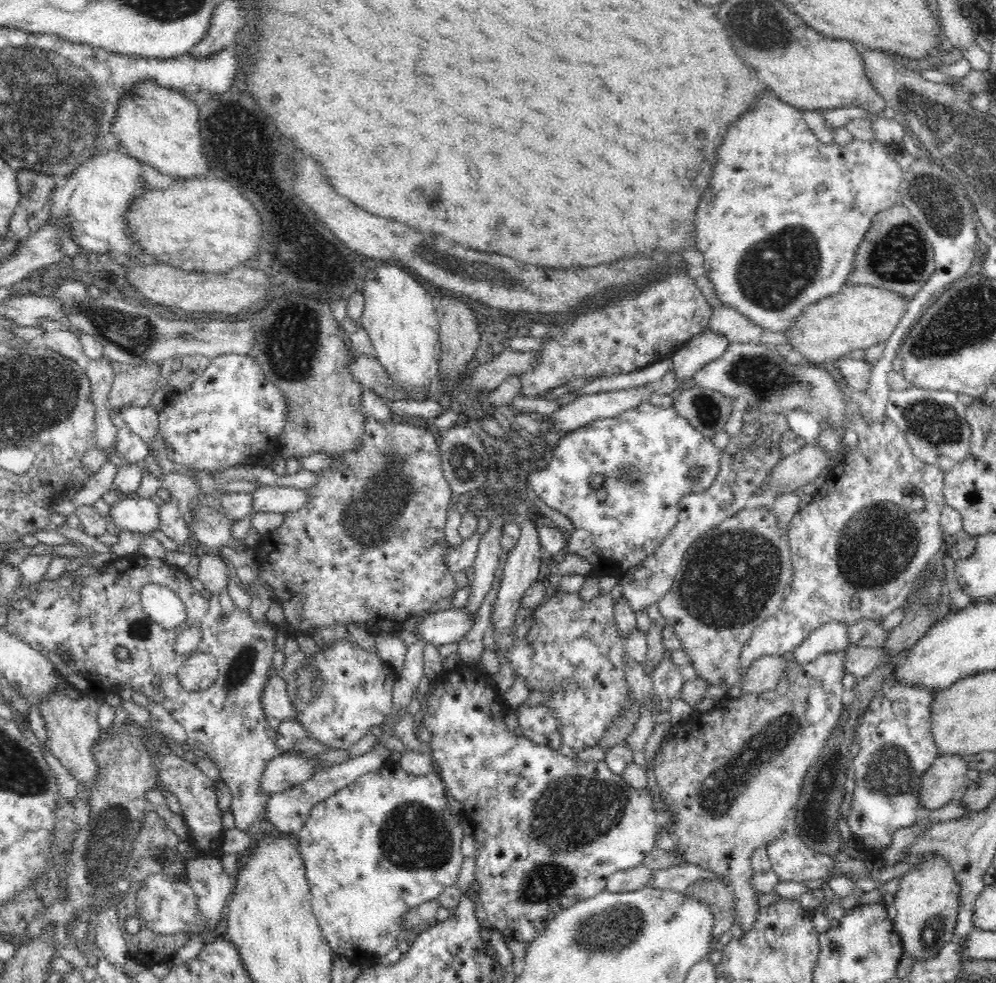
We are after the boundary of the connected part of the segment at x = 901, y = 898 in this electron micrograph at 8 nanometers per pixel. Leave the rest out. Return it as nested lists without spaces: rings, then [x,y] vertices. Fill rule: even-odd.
[[[932,854],[927,861],[904,874],[891,901],[897,910],[892,923],[901,938],[903,954],[908,954],[913,963],[935,957],[951,939],[960,904],[959,884],[950,863],[943,856]]]

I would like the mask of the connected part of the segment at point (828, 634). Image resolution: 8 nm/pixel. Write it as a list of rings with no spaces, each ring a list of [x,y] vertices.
[[[830,622],[820,626],[806,637],[794,650],[794,662],[806,664],[824,653],[846,650],[849,646],[849,631],[842,622]]]

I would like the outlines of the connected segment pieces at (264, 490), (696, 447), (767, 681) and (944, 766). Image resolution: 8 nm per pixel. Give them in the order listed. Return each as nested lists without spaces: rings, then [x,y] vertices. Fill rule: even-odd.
[[[302,484],[292,487],[264,485],[252,494],[255,499],[254,514],[260,512],[286,514],[303,508],[309,500],[309,493],[302,489]]]
[[[644,401],[642,404],[630,410],[625,410],[622,414],[596,419],[590,422],[590,424],[581,426],[575,431],[565,434],[559,443],[554,446],[554,452],[551,459],[548,460],[548,464],[543,469],[535,470],[533,469],[527,476],[528,486],[536,493],[538,498],[541,498],[548,507],[561,512],[566,515],[572,524],[574,525],[573,533],[567,535],[567,548],[566,554],[578,554],[582,556],[585,560],[588,560],[593,569],[589,576],[599,577],[601,575],[610,575],[614,577],[621,577],[623,573],[629,571],[630,568],[642,564],[644,560],[648,559],[648,556],[654,555],[654,552],[661,546],[665,541],[665,538],[670,536],[670,532],[673,532],[676,524],[679,520],[680,512],[680,500],[684,496],[699,494],[710,489],[712,484],[715,484],[718,472],[720,472],[720,450],[712,443],[710,438],[706,438],[701,432],[698,432],[689,422],[686,420],[673,406],[671,407],[660,407],[655,406],[650,401]],[[692,469],[698,469],[700,471],[700,476],[696,476],[696,479],[692,479],[689,476],[689,472]],[[595,474],[600,474],[604,476],[604,482],[596,488],[592,488],[590,485],[590,479]]]
[[[762,655],[750,664],[746,676],[740,686],[743,693],[761,694],[767,690],[775,690],[784,674],[790,668],[791,662],[778,655]]]
[[[940,754],[931,768],[922,775],[920,806],[926,812],[939,809],[951,798],[958,797],[964,782],[972,778],[968,768],[969,758],[957,754]]]

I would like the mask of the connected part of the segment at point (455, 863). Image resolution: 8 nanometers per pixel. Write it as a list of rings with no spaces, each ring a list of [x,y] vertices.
[[[387,763],[379,770],[368,772],[360,776],[357,781],[338,790],[336,794],[328,796],[324,802],[318,802],[311,809],[302,830],[298,832],[297,849],[302,857],[306,878],[311,888],[313,898],[313,913],[319,922],[320,928],[324,933],[325,939],[330,943],[333,952],[340,956],[348,956],[350,962],[357,960],[377,961],[382,956],[386,956],[392,948],[402,945],[404,925],[402,925],[402,916],[429,900],[437,899],[446,888],[456,885],[464,855],[461,851],[461,842],[463,839],[462,827],[460,827],[461,814],[454,814],[450,811],[450,805],[444,795],[445,782],[436,777],[432,772],[424,776],[414,776],[406,773],[402,768],[395,764]]]

